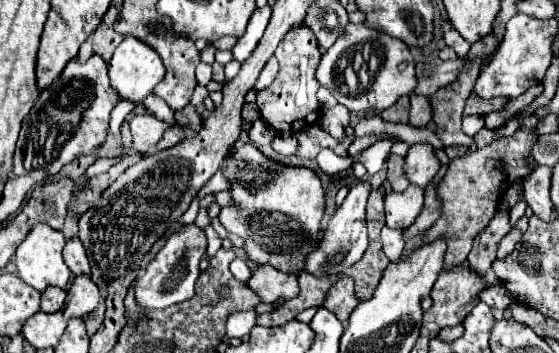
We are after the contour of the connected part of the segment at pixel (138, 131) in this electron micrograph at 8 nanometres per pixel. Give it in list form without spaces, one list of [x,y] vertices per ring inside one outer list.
[[[144,115],[144,117],[134,117],[130,121],[132,125],[132,137],[136,141],[134,149],[138,153],[148,153],[150,149],[154,149],[154,145],[162,139],[162,135],[172,129],[172,127],[178,127],[182,131],[186,131],[188,127],[186,125],[178,125],[178,121],[172,121],[172,123],[166,123],[166,121],[158,121],[156,117],[152,115]]]

